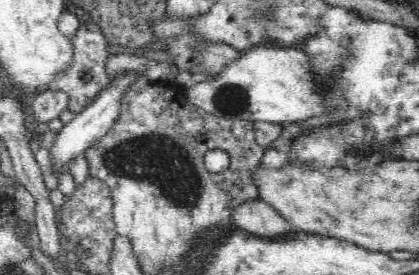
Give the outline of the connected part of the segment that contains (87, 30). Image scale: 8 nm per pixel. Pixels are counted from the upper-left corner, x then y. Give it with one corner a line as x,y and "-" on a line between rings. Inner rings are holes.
81,23
78,31
69,38
73,47
72,63
65,69
65,73
53,79
53,84
50,85
49,90
61,90
67,93
69,95
69,111
76,115
82,108
94,101
98,92
102,92
106,87
114,85
113,81
117,80
118,76
123,76
126,71
109,75
105,69
106,62
112,54
106,51
109,41
107,41
105,34
102,33
98,25

